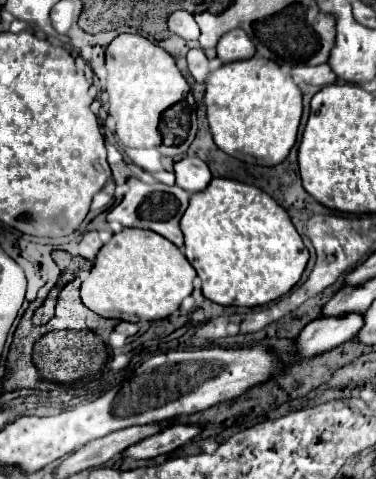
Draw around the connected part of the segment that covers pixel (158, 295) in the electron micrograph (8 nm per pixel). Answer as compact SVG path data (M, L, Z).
M124 228L122 232L114 234L108 244L102 246L102 250L96 256L96 262L90 270L90 276L82 282L80 294L82 302L96 314L104 318L115 318L119 321L137 323L140 320L162 320L168 318L172 312L176 312L186 296L192 294L194 288L196 270L192 264L184 258L184 254L172 246L164 236L152 232L152 230L140 230L140 228Z

